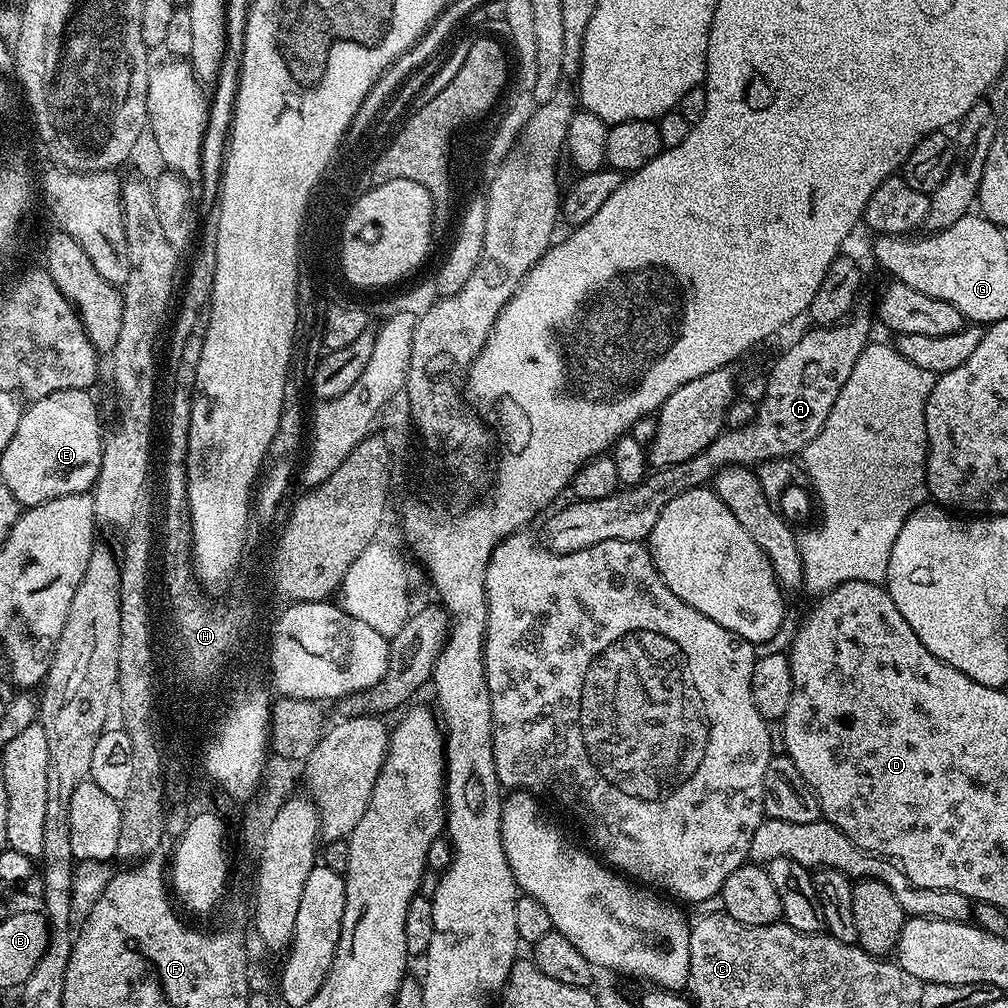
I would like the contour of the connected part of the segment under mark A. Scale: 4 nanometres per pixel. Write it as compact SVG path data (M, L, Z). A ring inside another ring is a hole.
M856 310L838 324L809 327L809 332L801 340L796 340L776 361L772 369L767 369L766 394L756 404L756 415L749 425L741 429L725 430L715 436L706 446L704 452L694 454L694 458L686 458L686 462L675 464L669 468L656 468L649 471L646 479L638 484L621 487L606 498L593 500L573 499L572 504L560 508L544 524L543 547L550 552L570 554L578 550L586 550L598 542L634 542L635 544L647 541L648 535L654 530L654 522L662 514L662 510L678 494L691 488L705 487L722 468L729 468L732 464L741 466L759 466L767 460L795 457L803 453L804 447L826 426L826 418L830 418L830 410L834 410L834 402L838 402L838 394L842 394L842 386L846 386L846 378L850 378L850 370L854 370L854 362L862 354L864 347L873 339L872 320L866 313Z

